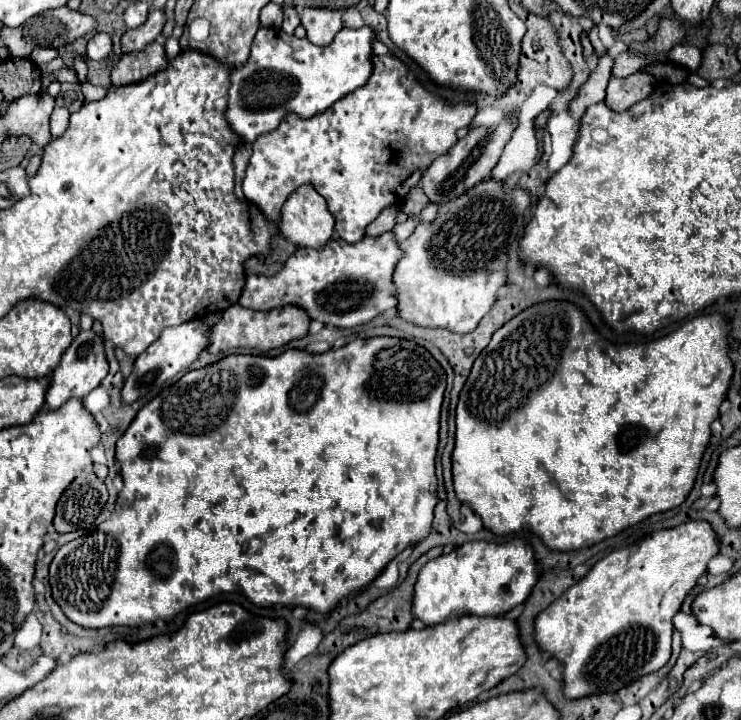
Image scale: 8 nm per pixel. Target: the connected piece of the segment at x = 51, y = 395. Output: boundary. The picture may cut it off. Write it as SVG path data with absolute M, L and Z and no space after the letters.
M81 330L73 344L61 356L61 364L53 370L51 386L47 392L47 408L59 408L69 398L85 398L93 388L101 384L101 380L109 374L109 362L105 356L105 340L101 334L93 330Z

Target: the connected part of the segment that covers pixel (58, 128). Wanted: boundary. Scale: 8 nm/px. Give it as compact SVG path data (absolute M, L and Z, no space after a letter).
M55 108L53 116L51 116L51 134L53 138L61 136L67 130L69 124L69 110L67 108Z

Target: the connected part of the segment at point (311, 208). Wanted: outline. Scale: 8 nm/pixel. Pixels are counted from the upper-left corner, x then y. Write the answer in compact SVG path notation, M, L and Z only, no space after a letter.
M313 184L299 186L281 210L281 236L297 246L323 248L335 234L335 218Z

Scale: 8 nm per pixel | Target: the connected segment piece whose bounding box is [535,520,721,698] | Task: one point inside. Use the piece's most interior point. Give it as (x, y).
(614, 626)

